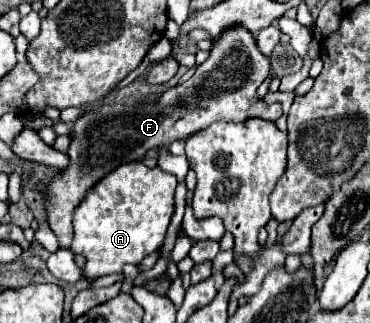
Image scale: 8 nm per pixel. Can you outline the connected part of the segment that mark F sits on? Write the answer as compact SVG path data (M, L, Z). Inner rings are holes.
M230 28L218 38L208 60L196 66L194 76L184 84L168 88L156 102L134 106L90 102L80 106L84 114L70 124L70 146L66 150L70 162L48 182L48 190L44 192L48 224L60 248L70 248L72 212L86 198L86 192L122 162L142 160L148 150L162 148L174 140L186 140L218 120L278 120L282 116L280 106L268 106L256 98L258 86L268 76L270 60L254 46L254 36L244 28Z

